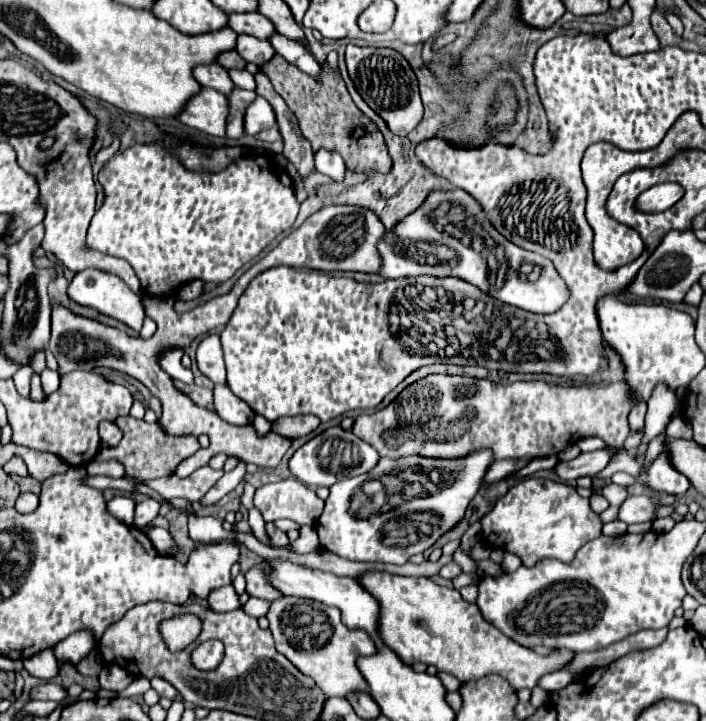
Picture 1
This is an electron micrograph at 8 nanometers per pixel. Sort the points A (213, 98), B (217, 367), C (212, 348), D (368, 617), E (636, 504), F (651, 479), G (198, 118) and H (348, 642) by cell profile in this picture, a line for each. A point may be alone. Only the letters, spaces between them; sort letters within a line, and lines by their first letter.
A G
B C
D
E
F
H

